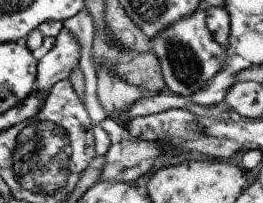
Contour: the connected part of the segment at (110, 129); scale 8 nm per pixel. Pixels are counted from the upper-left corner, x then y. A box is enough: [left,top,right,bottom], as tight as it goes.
[97,117,160,184]

